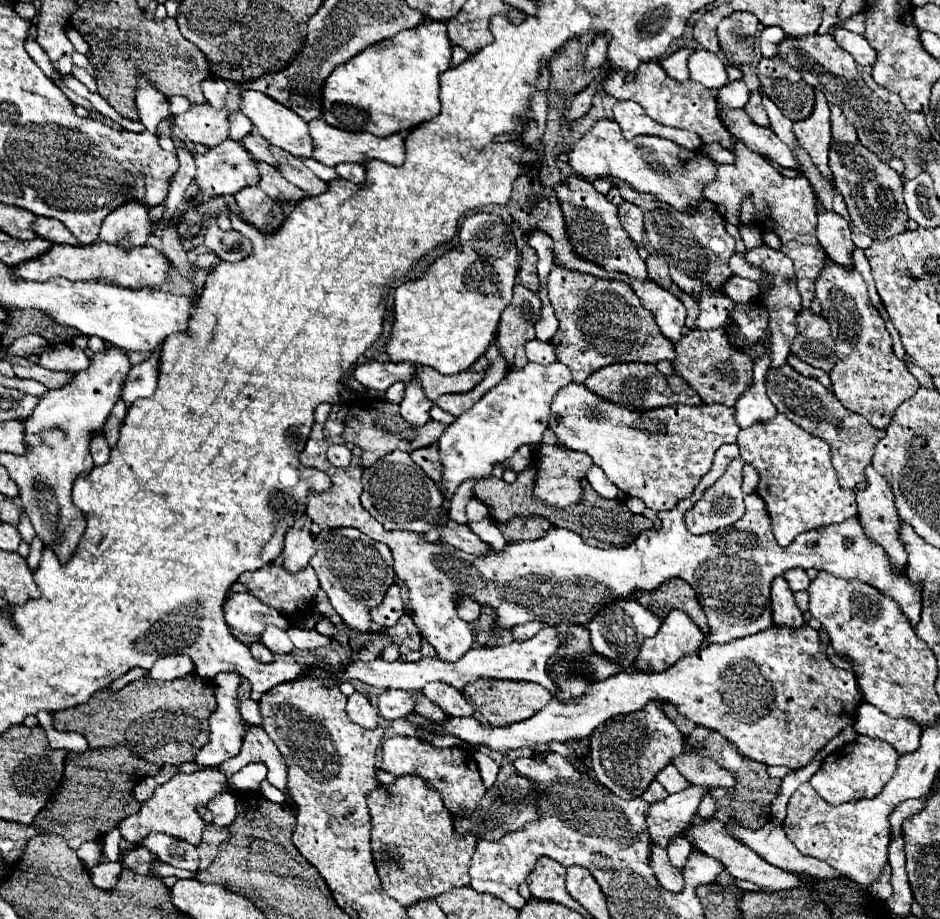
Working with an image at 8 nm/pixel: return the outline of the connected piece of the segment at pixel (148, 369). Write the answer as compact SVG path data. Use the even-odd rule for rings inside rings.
M154 352L148 360L136 364L126 378L126 404L136 402L138 398L150 398L156 390L156 372L158 354Z

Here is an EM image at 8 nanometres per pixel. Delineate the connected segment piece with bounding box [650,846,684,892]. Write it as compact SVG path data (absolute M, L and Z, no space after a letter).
M660 846L650 848L650 868L654 870L654 876L658 882L670 890L670 892L680 892L684 886L684 880L680 876L680 870L674 868L666 856L666 850Z

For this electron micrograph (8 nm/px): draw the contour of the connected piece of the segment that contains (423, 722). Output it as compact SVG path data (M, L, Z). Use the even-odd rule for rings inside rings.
M806 624L800 630L788 626L774 626L760 634L738 638L728 644L706 644L694 654L684 656L664 672L648 672L648 674L620 672L602 682L592 682L588 686L588 692L582 694L580 698L568 698L568 700L552 698L542 710L538 710L538 714L534 714L534 718L516 722L512 726L484 726L474 716L464 716L464 718L448 716L438 724L418 716L416 712L408 714L406 718L424 730L430 732L436 730L442 736L452 734L476 748L486 746L488 750L498 750L506 754L514 748L546 748L550 742L588 738L594 732L594 728L606 722L608 718L642 710L650 700L662 700L674 704L680 710L680 714L684 714L698 726L706 726L726 736L732 744L736 744L738 752L750 760L762 762L766 766L782 764L792 770L798 770L806 766L812 760L812 756L828 740L832 740L844 726L854 724L854 718L858 714L856 704L862 702L862 694L856 682L856 674L852 674L852 670L836 668L820 652L818 632Z

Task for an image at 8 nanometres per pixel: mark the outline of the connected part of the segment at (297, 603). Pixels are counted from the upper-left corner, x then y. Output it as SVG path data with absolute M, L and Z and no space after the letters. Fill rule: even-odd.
M274 562L270 566L262 566L262 570L242 574L238 578L238 582L242 582L252 596L256 596L264 604L272 606L274 610L278 610L288 620L294 620L296 616L306 614L306 610L312 608L314 596L316 596L318 588L320 588L318 576L314 574L312 566L306 566L306 570L300 570L298 574L288 574L288 570L284 566L276 566Z

